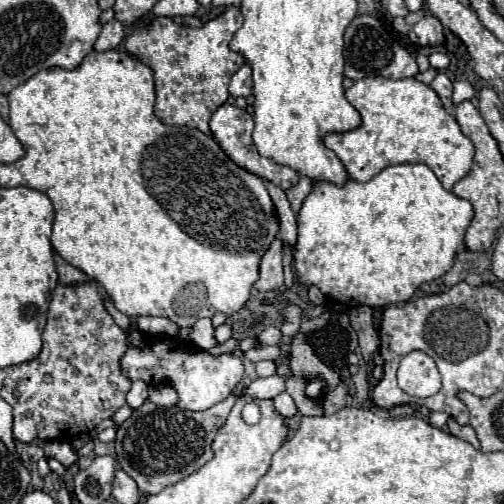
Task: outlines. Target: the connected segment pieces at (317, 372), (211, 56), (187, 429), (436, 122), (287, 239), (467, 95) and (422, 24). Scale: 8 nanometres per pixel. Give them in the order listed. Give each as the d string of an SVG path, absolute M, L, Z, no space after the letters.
M298 333L292 341L292 375L294 377L324 377L326 379L326 391L332 391L340 377L338 373L334 373L330 367L326 367L312 351L312 347L308 345L308 341L304 339L302 333Z
M228 7L222 15L218 15L212 21L208 21L200 29L178 25L170 17L156 17L150 25L134 29L130 33L130 37L126 41L126 49L154 71L154 79L156 79L156 105L154 105L154 113L156 113L156 117L162 123L166 123L166 125L196 127L202 133L212 135L212 131L208 127L210 115L220 105L224 105L226 99L230 97L230 93L228 93L230 79L232 79L234 71L238 71L238 67L242 67L242 63L244 63L244 57L240 53L234 53L228 47L232 35L240 27L242 27L242 13L240 13L240 9L238 7Z
M274 375L266 379L254 379L250 385L228 395L224 401L216 403L212 409L194 413L180 407L160 407L146 401L138 407L130 419L126 419L116 431L116 461L120 467L136 481L138 489L146 495L156 495L168 485L192 475L212 459L212 441L216 431L224 425L230 409L234 407L238 395L250 395L252 399L274 399L284 391L284 379Z
M366 77L346 91L346 99L358 109L362 123L352 131L326 135L324 143L346 165L350 179L370 181L388 165L424 163L434 171L442 187L452 191L454 183L472 169L474 143L460 131L456 117L446 113L436 91L422 81L412 77L398 81Z
M266 181L266 187L268 187L268 193L272 195L272 201L276 203L276 211L278 211L278 217L280 217L280 233L278 233L278 237L284 241L284 277L286 277L286 287L290 289L294 285L292 247L296 243L296 215L290 209L286 193L278 185Z
M454 81L454 105L466 101L466 99L472 99L474 95L474 87L470 85L470 81Z
M424 15L408 33L408 39L414 45L420 47L434 47L434 45L442 45L444 43L444 31L442 31L442 23L434 17L434 15Z

